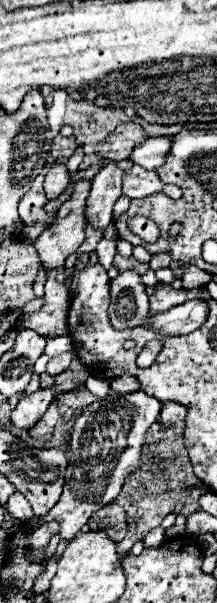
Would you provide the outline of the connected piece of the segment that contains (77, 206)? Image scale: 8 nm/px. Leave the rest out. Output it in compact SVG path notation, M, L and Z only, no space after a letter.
M78 181L68 201L56 213L54 223L40 233L34 241L34 247L40 255L40 261L46 269L58 269L58 277L62 277L62 265L70 253L76 253L80 243L84 241L86 229L86 197L90 193L90 181Z

